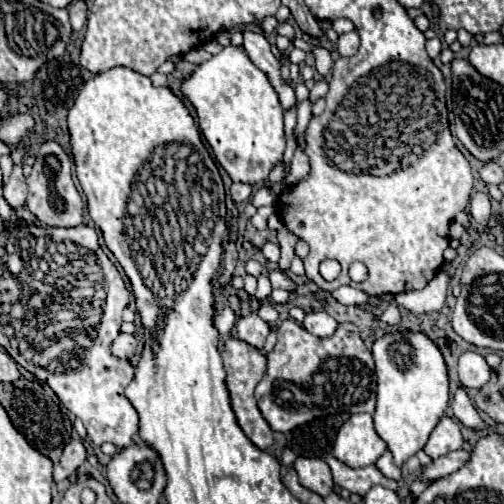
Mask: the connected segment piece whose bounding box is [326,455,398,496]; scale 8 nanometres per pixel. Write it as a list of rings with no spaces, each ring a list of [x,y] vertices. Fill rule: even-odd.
[[[332,455],[326,457],[326,463],[330,465],[332,469],[332,475],[334,475],[334,481],[348,489],[350,493],[356,493],[356,495],[364,496],[372,485],[382,485],[382,487],[388,487],[392,491],[396,491],[396,481],[394,479],[388,479],[380,473],[380,469],[376,465],[368,465],[359,469],[353,469],[344,465],[342,461],[334,459]]]

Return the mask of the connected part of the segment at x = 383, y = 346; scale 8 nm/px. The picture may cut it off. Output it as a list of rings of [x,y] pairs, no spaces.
[[[396,331],[382,335],[372,345],[372,357],[378,381],[374,429],[392,451],[394,463],[402,465],[424,447],[428,435],[448,407],[448,369],[438,345],[426,333],[418,331]]]

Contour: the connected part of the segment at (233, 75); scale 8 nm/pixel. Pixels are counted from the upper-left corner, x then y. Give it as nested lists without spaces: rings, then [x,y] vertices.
[[[224,47],[222,53],[212,55],[206,63],[202,63],[192,77],[182,81],[182,93],[192,101],[198,113],[198,123],[202,127],[204,137],[208,139],[210,147],[214,149],[216,159],[232,177],[232,181],[260,185],[268,179],[270,171],[282,161],[286,149],[286,135],[284,135],[284,117],[278,95],[270,85],[268,77],[246,57],[242,47]]]

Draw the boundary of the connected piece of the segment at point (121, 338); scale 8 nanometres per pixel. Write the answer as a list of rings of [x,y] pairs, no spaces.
[[[120,333],[112,343],[112,353],[120,359],[130,359],[132,355],[136,355],[136,351],[138,351],[138,341],[134,335]]]

